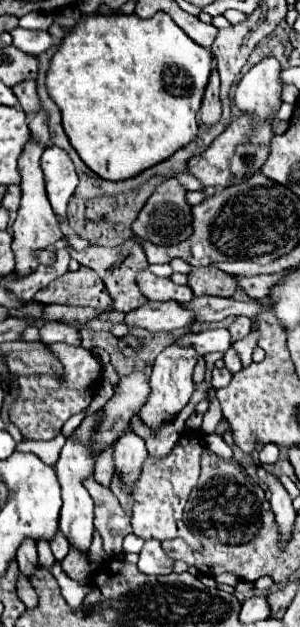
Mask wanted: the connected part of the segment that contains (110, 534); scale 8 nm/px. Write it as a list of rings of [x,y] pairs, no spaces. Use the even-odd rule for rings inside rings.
[[[93,476],[85,480],[85,488],[95,502],[95,530],[103,538],[105,554],[121,554],[121,542],[131,532],[129,514],[121,508],[117,496],[107,486],[101,486],[97,480],[93,480]]]

